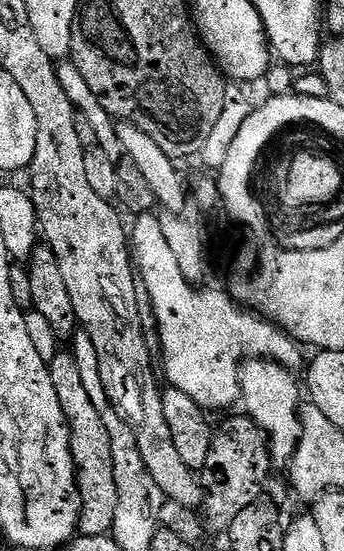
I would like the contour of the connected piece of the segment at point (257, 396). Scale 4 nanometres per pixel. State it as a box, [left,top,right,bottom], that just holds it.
[240,358,304,465]

